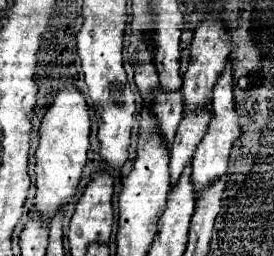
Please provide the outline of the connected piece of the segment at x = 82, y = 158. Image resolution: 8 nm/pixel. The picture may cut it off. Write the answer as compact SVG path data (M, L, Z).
M67 83L47 105L47 111L39 125L39 147L35 153L37 155L35 207L41 217L51 219L75 195L77 183L81 179L81 171L87 161L89 131L91 131L89 127L91 127L91 117L89 117L87 99L75 85Z

